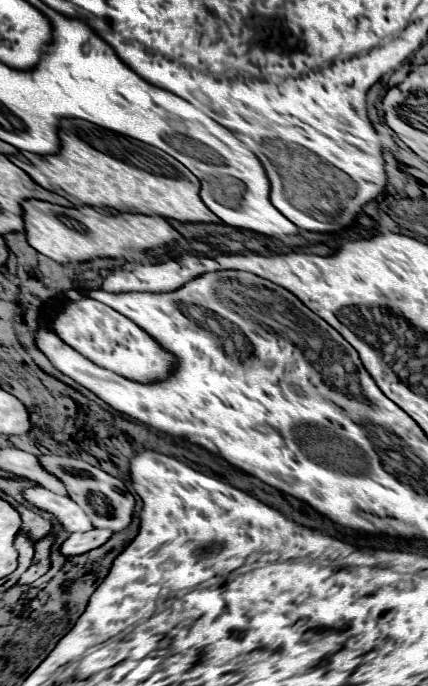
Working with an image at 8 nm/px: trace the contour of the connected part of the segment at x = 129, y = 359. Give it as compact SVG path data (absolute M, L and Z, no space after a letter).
M89 297L70 302L54 320L54 332L88 360L136 382L158 382L174 368L172 356L116 310Z

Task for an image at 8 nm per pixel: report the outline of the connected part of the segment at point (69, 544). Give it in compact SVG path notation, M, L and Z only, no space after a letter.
M98 528L90 530L90 532L84 532L84 534L70 534L68 540L62 544L60 552L64 556L80 556L80 554L86 554L94 548L100 548L112 536L114 536L112 530L98 530Z

